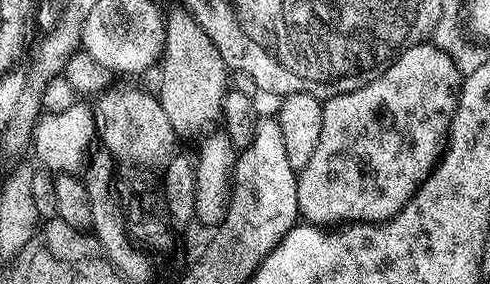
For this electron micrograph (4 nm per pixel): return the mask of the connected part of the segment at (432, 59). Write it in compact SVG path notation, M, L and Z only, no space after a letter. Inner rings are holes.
M425 42L406 49L381 76L374 78L374 82L353 92L327 97L323 101L322 132L318 134L318 146L314 146L310 160L306 162L304 168L299 169L296 177L299 219L317 226L347 226L350 224L382 224L390 217L398 215L402 206L406 206L406 202L410 202L412 195L422 186L424 179L434 171L440 162L440 157L444 155L448 132L452 129L452 119L456 113L456 102L460 94L461 83L462 73L451 56L447 52L438 50L435 44Z

